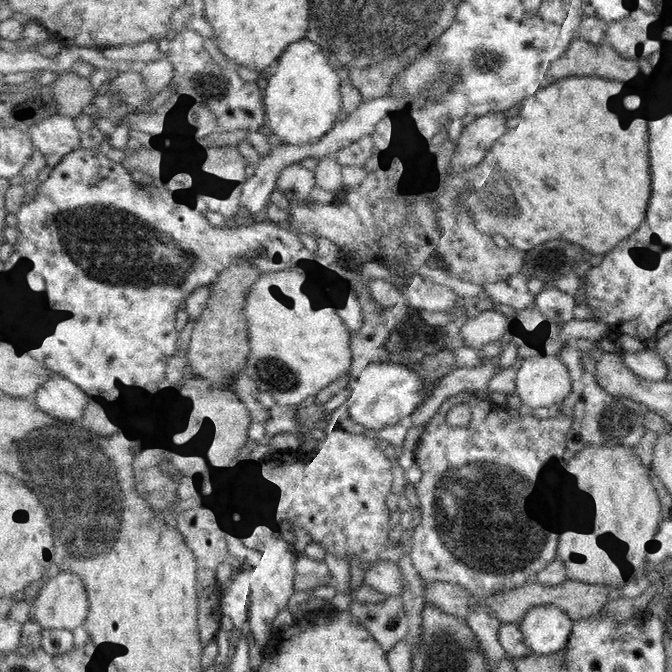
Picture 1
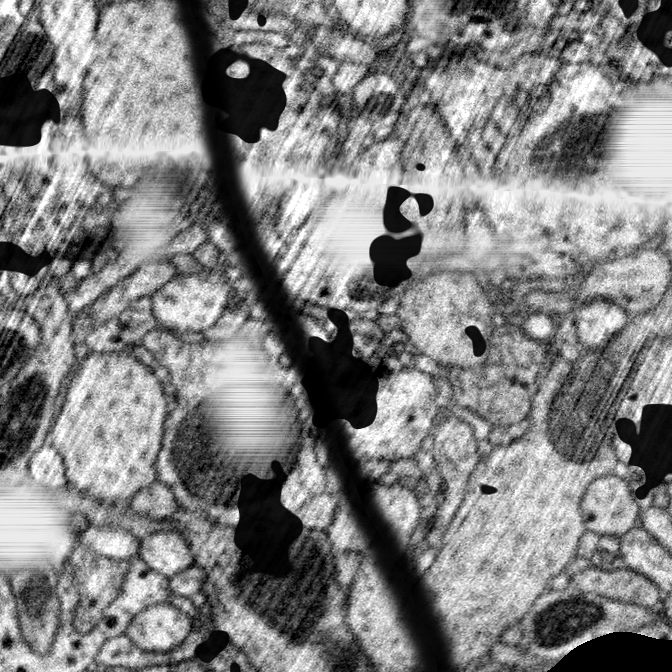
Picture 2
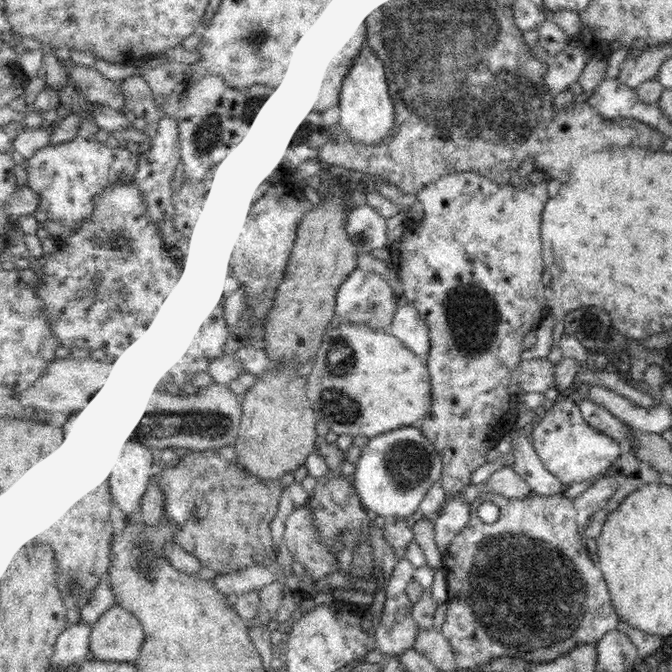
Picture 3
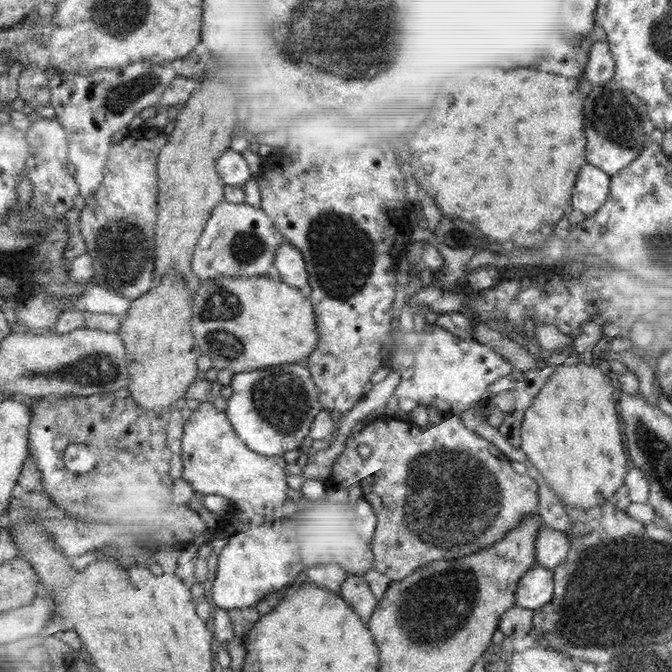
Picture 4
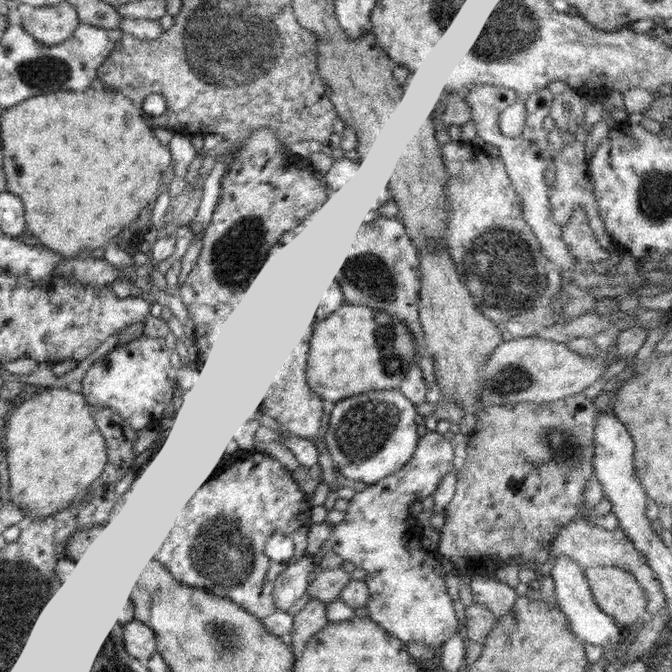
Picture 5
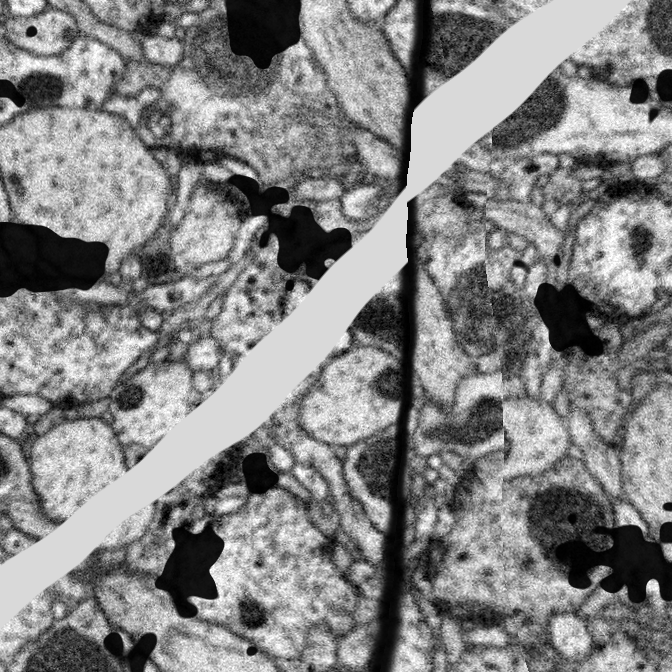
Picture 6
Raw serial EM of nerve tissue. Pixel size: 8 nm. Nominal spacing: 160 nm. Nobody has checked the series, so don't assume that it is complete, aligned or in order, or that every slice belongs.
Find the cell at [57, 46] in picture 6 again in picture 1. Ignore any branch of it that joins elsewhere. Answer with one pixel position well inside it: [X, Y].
[641, 35]

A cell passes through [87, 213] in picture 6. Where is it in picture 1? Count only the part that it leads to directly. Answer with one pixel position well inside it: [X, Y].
[573, 162]

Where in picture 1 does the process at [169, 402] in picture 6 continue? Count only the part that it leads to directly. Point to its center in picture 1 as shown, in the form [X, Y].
[543, 380]

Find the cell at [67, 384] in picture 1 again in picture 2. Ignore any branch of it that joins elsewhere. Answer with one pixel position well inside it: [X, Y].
[596, 322]

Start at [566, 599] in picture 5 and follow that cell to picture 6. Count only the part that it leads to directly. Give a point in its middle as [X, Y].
[568, 635]

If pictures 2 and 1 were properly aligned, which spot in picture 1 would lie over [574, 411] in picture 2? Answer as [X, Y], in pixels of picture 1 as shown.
[88, 507]

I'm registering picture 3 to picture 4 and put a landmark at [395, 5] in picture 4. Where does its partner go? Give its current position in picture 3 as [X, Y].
[542, 83]

